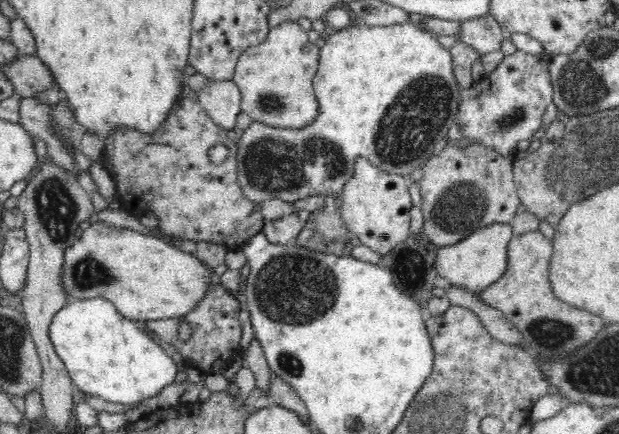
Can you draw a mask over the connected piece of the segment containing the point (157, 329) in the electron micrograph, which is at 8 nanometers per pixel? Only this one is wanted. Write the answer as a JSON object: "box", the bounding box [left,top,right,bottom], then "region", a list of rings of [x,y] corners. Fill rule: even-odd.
{"box":[147,285,246,375],"region":[[[209,285],[204,297],[194,306],[192,311],[179,317],[147,320],[148,330],[156,333],[162,340],[171,343],[171,346],[184,358],[187,368],[198,369],[203,375],[222,373],[230,368],[234,359],[242,352],[246,340],[245,328],[239,319],[242,304],[221,285]],[[185,321],[191,325],[191,336],[188,340],[177,337],[179,322]]]}

